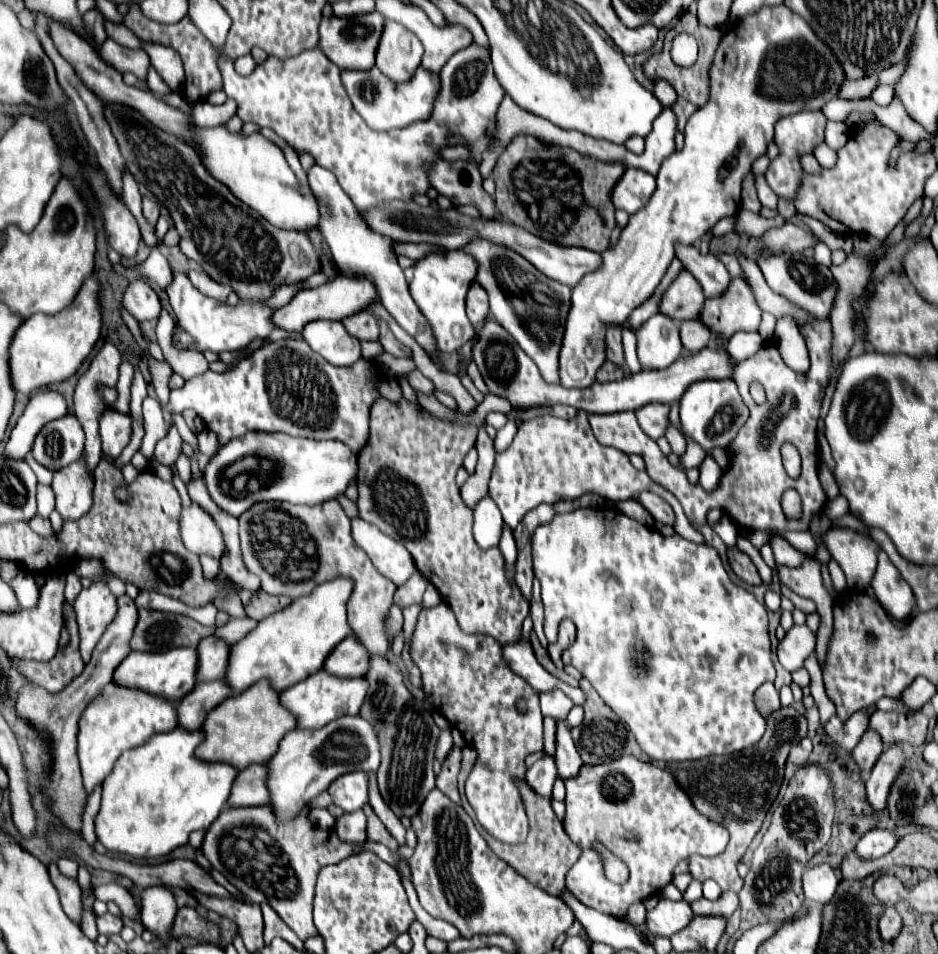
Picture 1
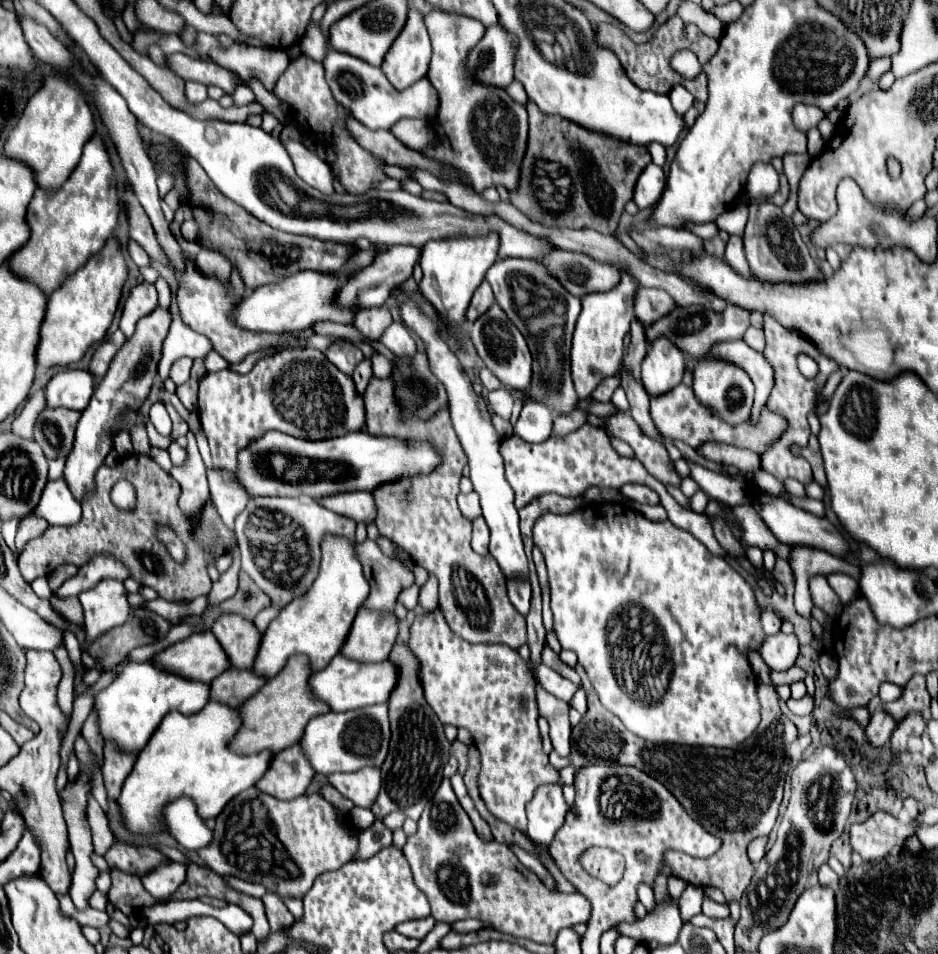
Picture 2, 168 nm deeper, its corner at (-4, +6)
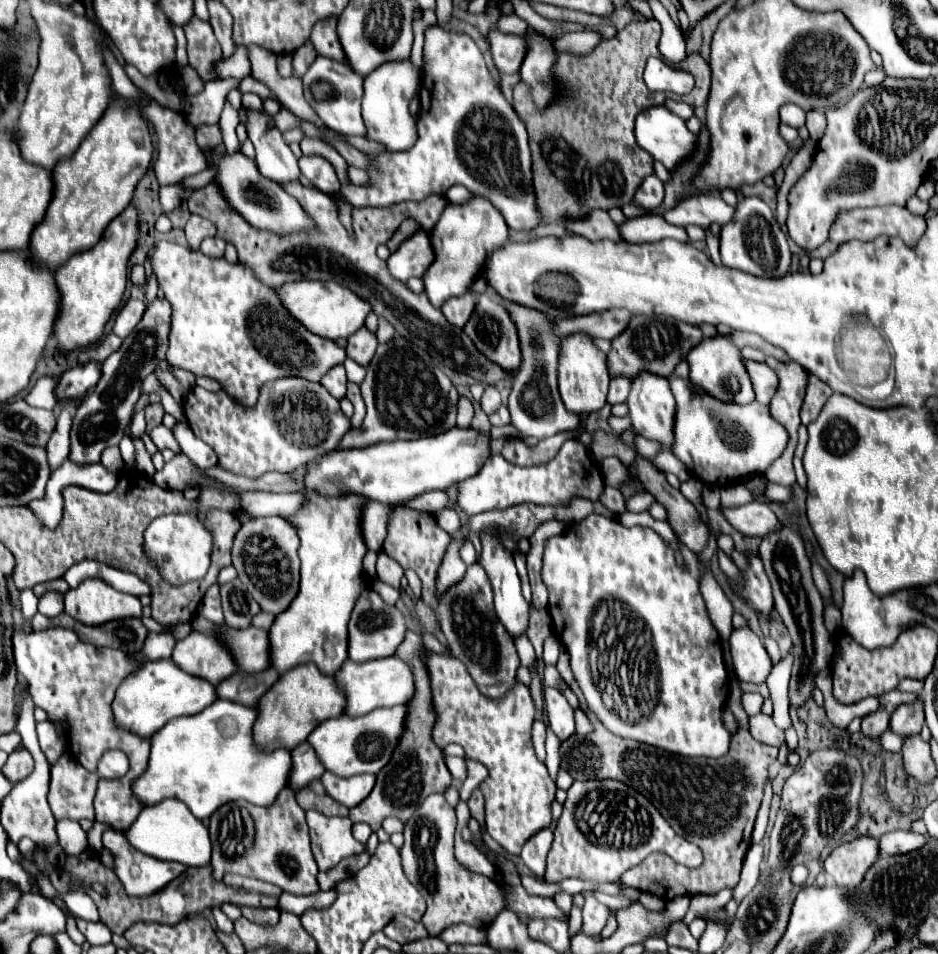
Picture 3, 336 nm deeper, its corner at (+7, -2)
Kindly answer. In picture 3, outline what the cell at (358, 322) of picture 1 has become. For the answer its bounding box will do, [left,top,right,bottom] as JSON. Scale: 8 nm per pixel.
[347,326,379,366]

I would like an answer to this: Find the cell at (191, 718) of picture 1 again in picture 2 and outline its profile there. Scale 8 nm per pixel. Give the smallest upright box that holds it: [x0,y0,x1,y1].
[212,668,266,706]

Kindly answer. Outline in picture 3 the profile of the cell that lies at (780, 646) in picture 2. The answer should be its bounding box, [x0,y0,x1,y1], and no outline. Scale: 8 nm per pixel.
[729,628,773,682]

